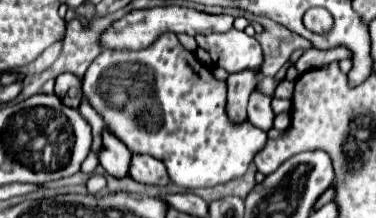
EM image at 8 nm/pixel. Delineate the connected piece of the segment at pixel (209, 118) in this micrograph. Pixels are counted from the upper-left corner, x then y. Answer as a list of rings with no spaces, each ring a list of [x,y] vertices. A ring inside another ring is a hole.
[[[160,35],[160,39],[144,51],[102,51],[88,67],[82,83],[84,95],[104,117],[106,127],[110,127],[132,153],[146,153],[160,159],[168,169],[170,181],[184,189],[214,187],[242,177],[268,139],[264,131],[248,121],[240,125],[230,123],[226,115],[226,83],[214,79],[210,67],[186,51],[176,35]]]

